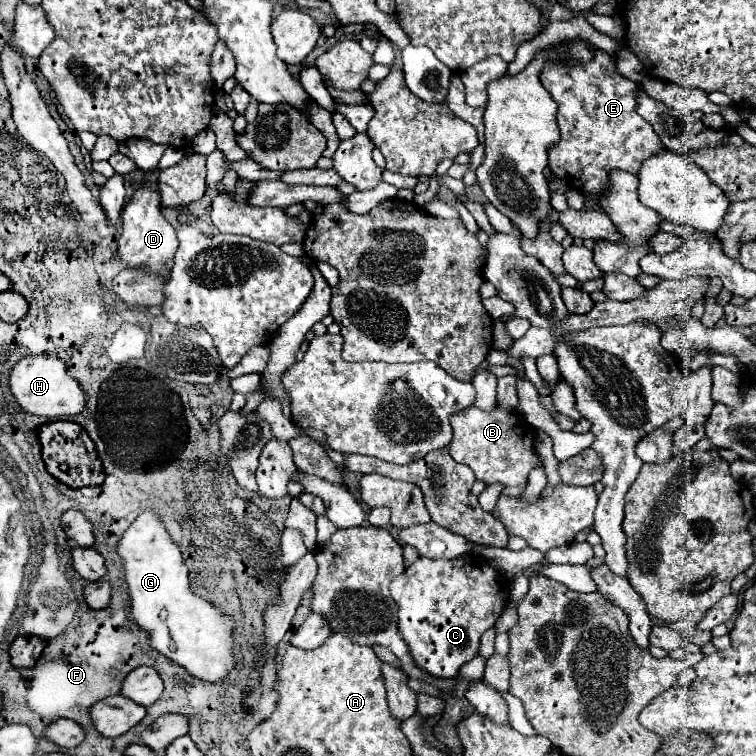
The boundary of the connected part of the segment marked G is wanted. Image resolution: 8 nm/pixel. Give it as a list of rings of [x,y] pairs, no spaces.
[[[142,512],[132,526],[124,532],[120,538],[116,552],[124,566],[124,578],[128,584],[128,596],[130,596],[130,618],[144,630],[150,638],[150,648],[166,656],[168,660],[180,664],[190,676],[196,676],[206,682],[218,682],[222,680],[232,668],[234,668],[234,656],[232,656],[232,618],[220,612],[214,604],[208,600],[196,596],[190,590],[190,578],[188,568],[184,564],[180,548],[174,544],[170,534],[166,534],[162,520],[154,512]]]

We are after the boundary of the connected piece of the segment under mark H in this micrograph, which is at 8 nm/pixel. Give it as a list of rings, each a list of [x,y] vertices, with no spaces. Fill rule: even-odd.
[[[26,356],[18,360],[10,372],[10,392],[24,412],[46,416],[48,420],[62,420],[82,410],[86,394],[80,384],[66,372],[66,364],[56,356]]]

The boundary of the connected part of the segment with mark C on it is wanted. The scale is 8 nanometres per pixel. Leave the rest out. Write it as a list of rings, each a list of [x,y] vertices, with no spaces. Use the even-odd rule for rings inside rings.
[[[462,556],[456,560],[432,560],[432,558],[418,558],[412,566],[408,566],[392,584],[390,584],[392,598],[398,604],[398,628],[400,636],[410,646],[410,654],[422,670],[436,678],[456,678],[462,664],[472,660],[478,652],[480,636],[494,628],[494,622],[502,614],[508,604],[506,584],[502,574],[498,574],[484,558],[476,556]]]

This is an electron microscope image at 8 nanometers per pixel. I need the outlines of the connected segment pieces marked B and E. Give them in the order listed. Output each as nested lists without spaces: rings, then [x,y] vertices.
[[[470,406],[452,416],[452,428],[454,438],[448,446],[450,456],[460,464],[470,466],[476,478],[484,480],[486,484],[524,484],[528,480],[530,470],[538,464],[538,454],[534,450],[534,428],[526,420],[522,420],[522,416],[516,416],[514,412],[508,412],[500,406],[490,412]]]
[[[594,50],[594,58],[578,66],[550,62],[540,80],[558,104],[562,132],[560,142],[548,150],[548,168],[568,186],[586,194],[600,194],[606,190],[608,174],[614,168],[638,174],[646,158],[662,152],[662,142],[652,126],[634,112],[638,84],[622,78],[614,68],[614,58],[606,52]]]

